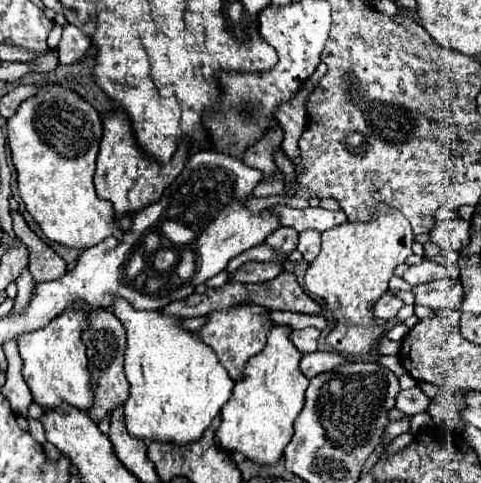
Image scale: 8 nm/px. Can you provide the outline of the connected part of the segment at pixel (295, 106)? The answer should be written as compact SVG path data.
M321 62L321 64L317 66L317 70L313 72L313 76L309 76L309 78L301 84L299 92L297 92L289 102L283 102L283 104L279 106L279 112L277 112L279 126L281 126L283 132L285 132L281 148L283 148L283 152L293 160L297 172L301 170L301 152L299 152L299 144L297 144L297 142L299 142L303 130L305 130L305 106L303 106L303 104L305 104L307 96L311 94L311 90L315 88L315 84L319 82L319 78L321 78L325 72L327 72L327 66Z

